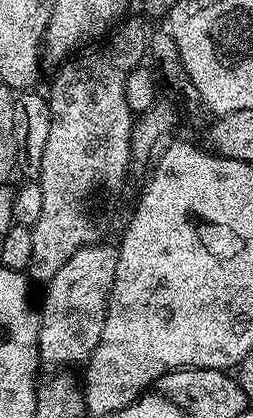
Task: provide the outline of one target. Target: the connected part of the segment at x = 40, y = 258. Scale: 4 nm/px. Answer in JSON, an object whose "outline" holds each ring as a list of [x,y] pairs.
{"outline":[[[128,16],[106,40],[99,43],[104,45],[96,44],[90,51],[80,52],[58,66],[59,74],[51,85],[51,93],[49,92],[49,139],[45,143],[45,155],[41,159],[41,171],[37,178],[42,196],[41,216],[38,217],[37,223],[31,226],[33,259],[26,272],[32,282],[51,281],[53,275],[57,275],[57,271],[65,263],[65,259],[73,255],[73,251],[96,244],[102,238],[99,236],[103,233],[103,216],[114,207],[115,200],[123,193],[127,168],[133,165],[133,114],[125,99],[125,79],[129,77],[129,71],[140,68],[142,61],[139,60],[145,57],[149,49],[149,29],[143,26],[144,18],[130,17]]]}

